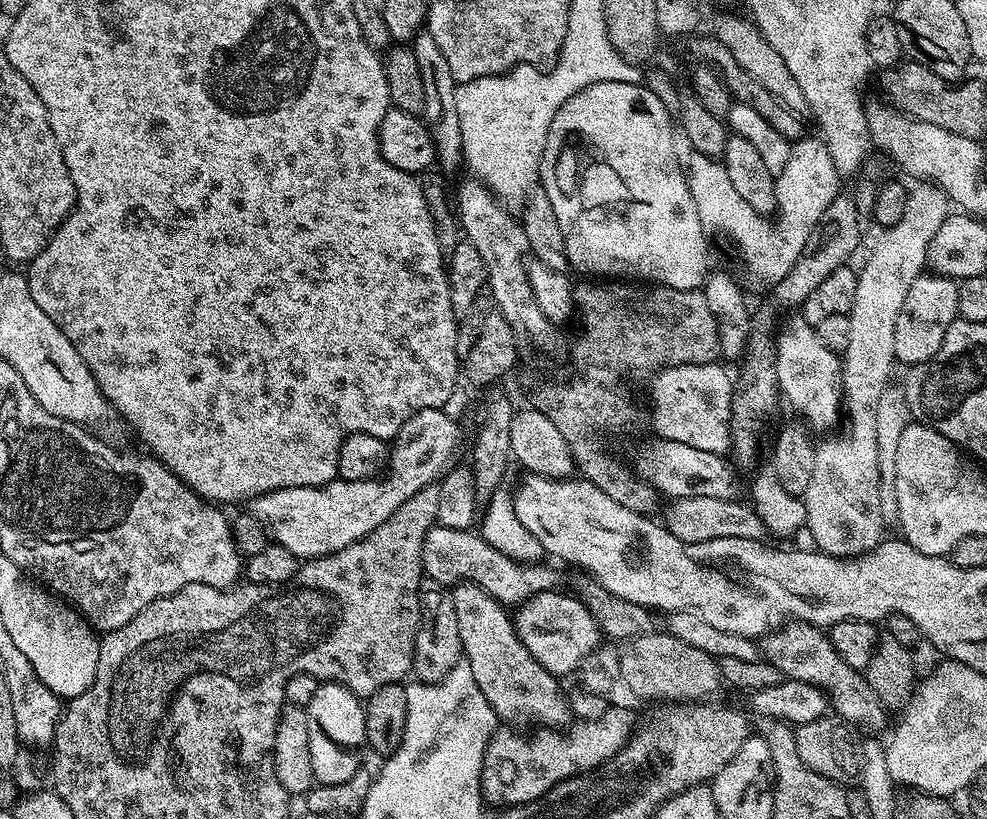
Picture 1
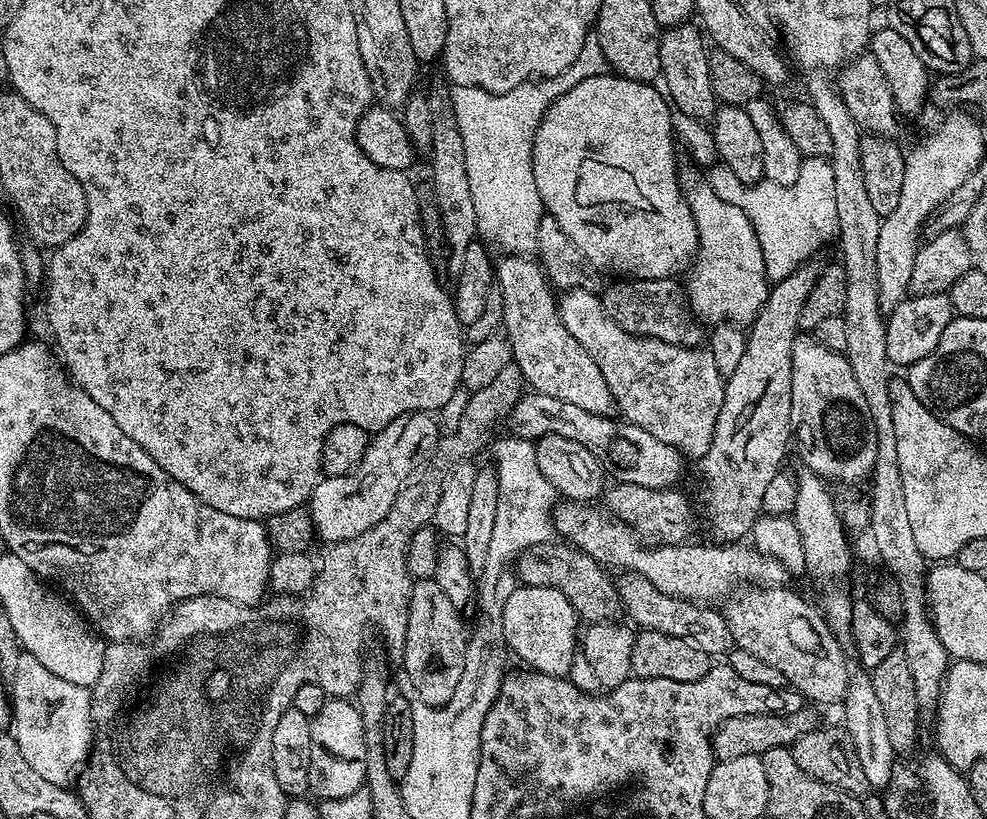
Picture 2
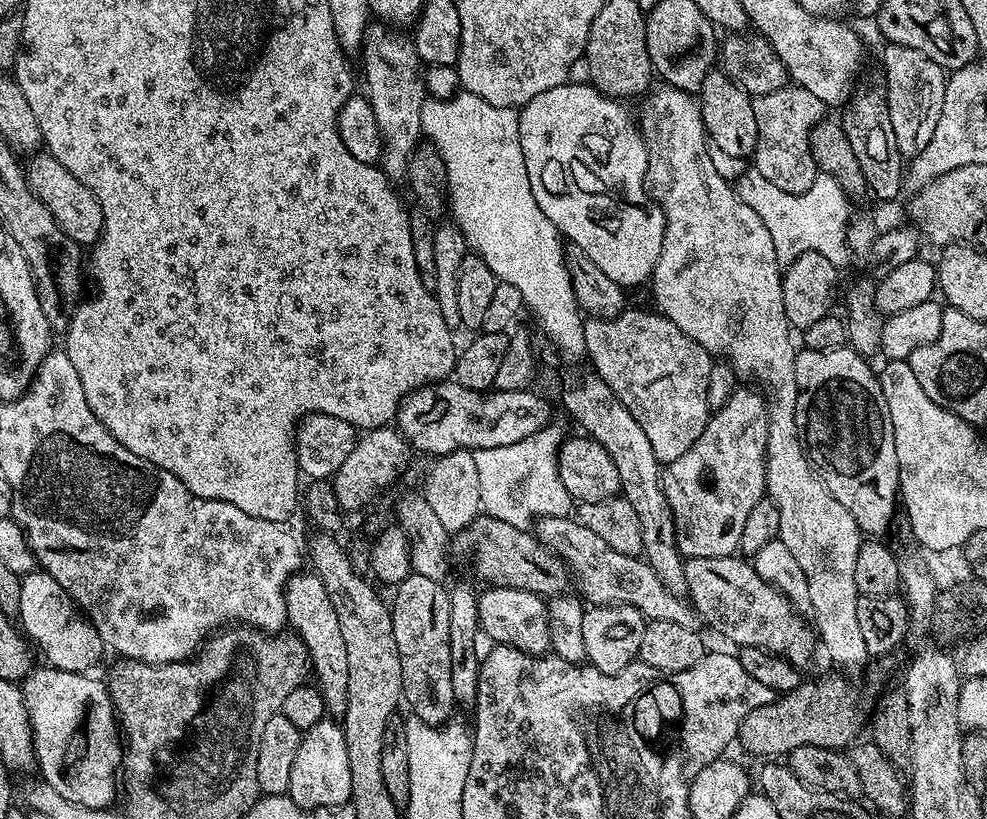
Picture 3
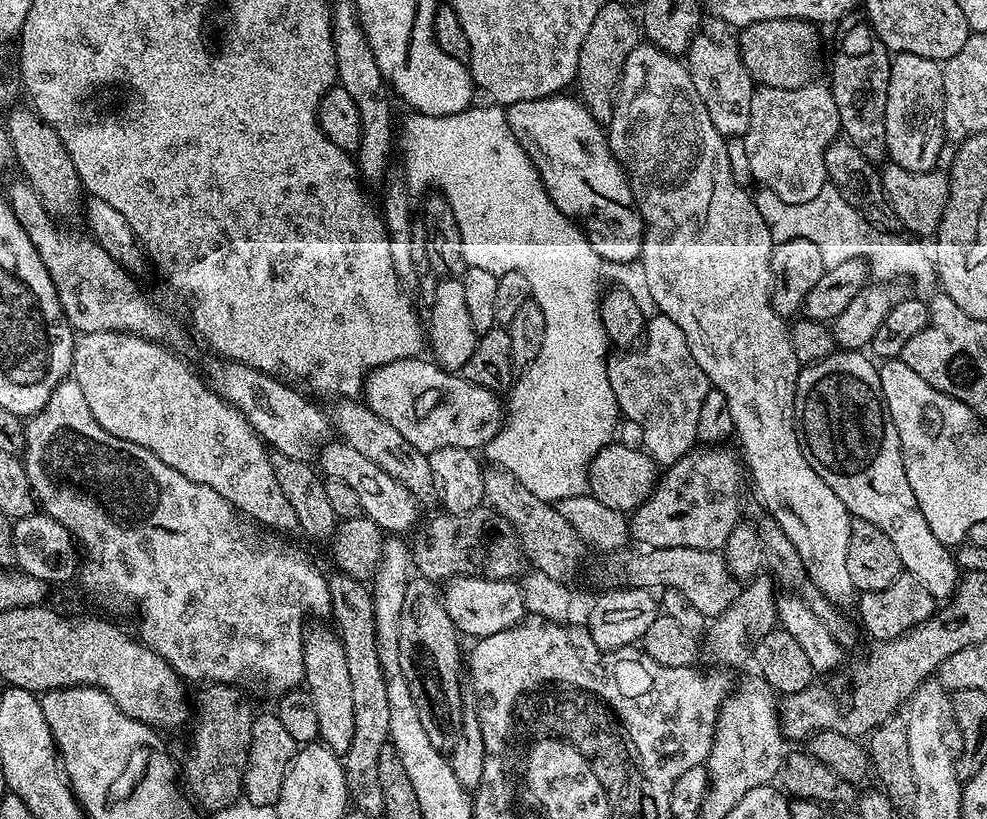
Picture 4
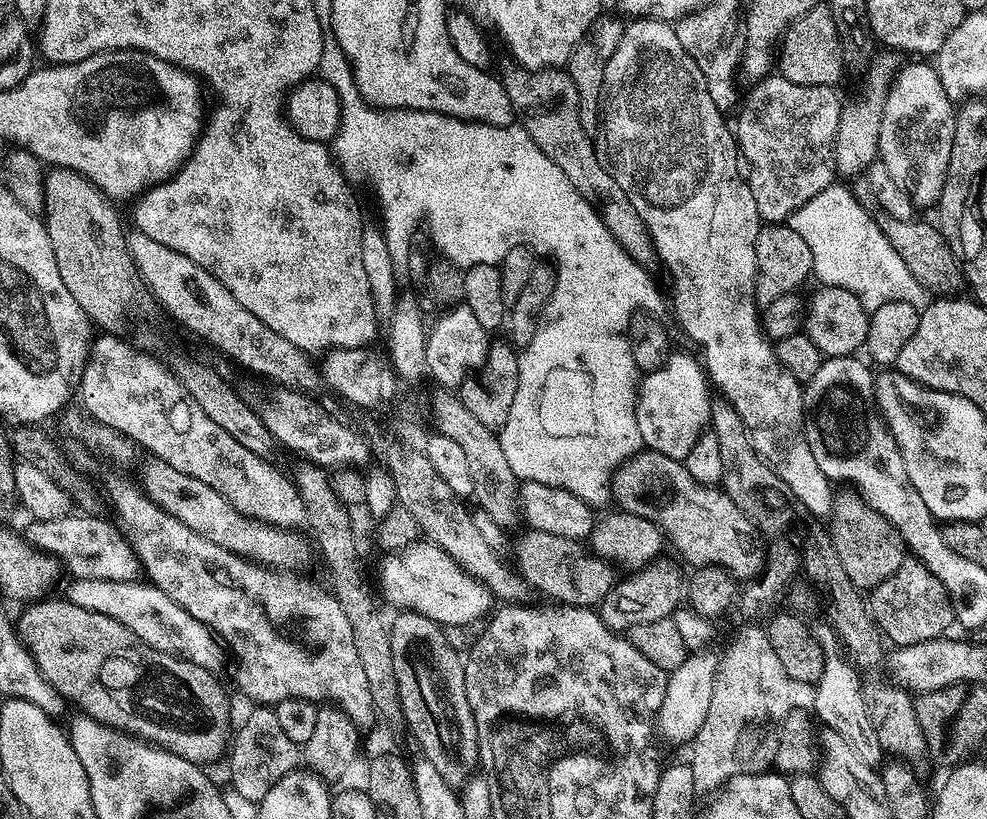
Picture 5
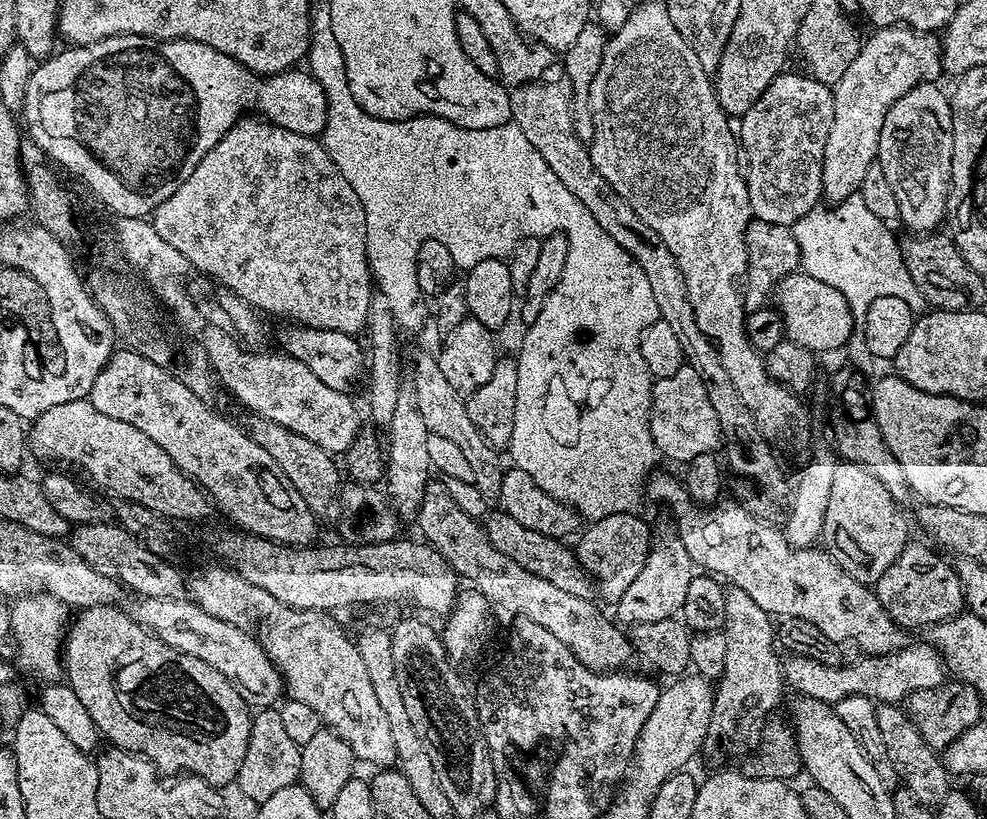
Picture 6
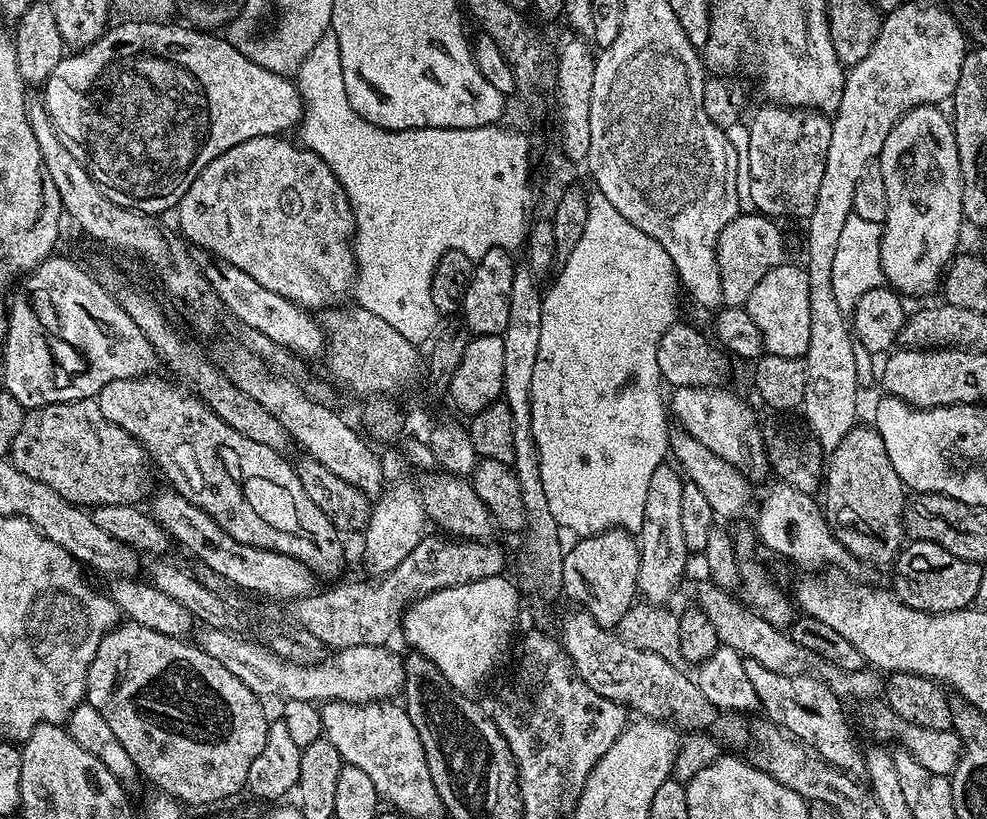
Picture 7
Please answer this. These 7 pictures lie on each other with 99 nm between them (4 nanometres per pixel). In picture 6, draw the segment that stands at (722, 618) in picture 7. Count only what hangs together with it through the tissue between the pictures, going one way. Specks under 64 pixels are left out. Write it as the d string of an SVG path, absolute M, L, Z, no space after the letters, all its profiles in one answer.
M931 643L911 644L884 656L861 655L857 664L823 664L815 655L792 654L787 657L789 660L783 661L784 678L791 687L793 684L797 688L799 695L818 698L833 706L851 696L864 696L876 704L900 704L914 690L938 688L946 680L944 659Z

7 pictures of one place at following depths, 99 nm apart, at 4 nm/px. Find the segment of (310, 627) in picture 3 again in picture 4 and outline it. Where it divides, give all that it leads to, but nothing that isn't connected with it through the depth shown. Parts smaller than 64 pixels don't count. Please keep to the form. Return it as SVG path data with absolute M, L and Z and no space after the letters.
M311 627L305 633L304 684L312 693L314 710L318 713L320 740L333 752L343 754L350 750L350 742L354 742L354 694L344 647L340 645L337 633L328 628Z

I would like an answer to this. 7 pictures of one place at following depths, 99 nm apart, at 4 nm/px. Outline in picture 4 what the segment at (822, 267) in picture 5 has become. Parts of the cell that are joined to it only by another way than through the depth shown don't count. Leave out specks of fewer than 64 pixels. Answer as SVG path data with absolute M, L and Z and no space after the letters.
M825 186L818 194L818 198L810 198L810 202L782 202L778 194L768 188L760 188L754 199L758 206L758 214L762 214L762 222L770 230L776 244L790 242L794 238L806 238L822 250L825 269L841 265L842 262L858 260L870 265L870 272L877 281L896 282L899 276L912 276L912 284L917 288L919 295L924 298L931 297L937 291L936 265L933 257L923 248L921 241L916 238L892 236L891 231L875 228L838 190Z

